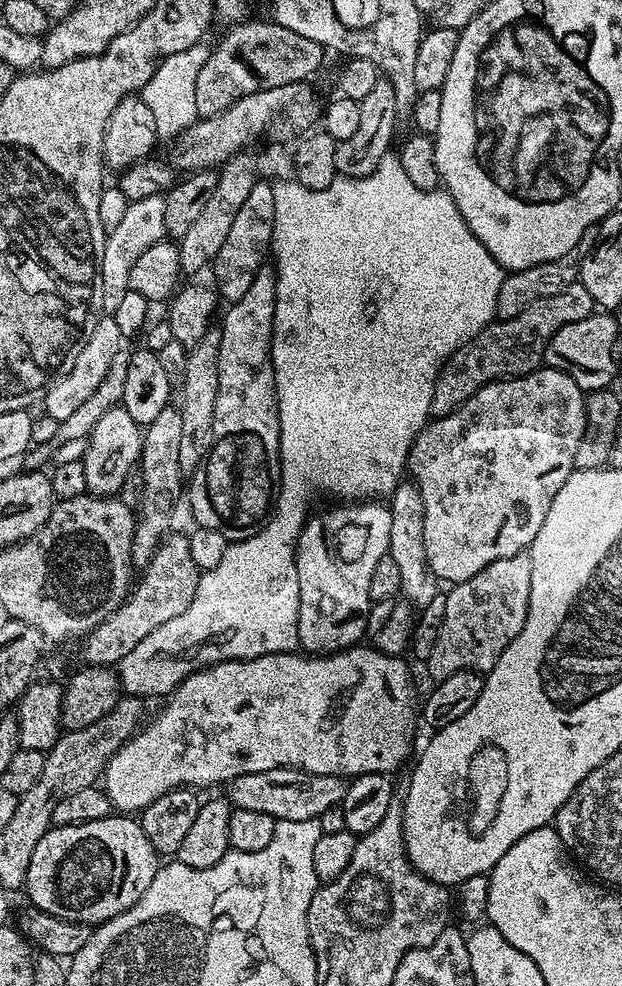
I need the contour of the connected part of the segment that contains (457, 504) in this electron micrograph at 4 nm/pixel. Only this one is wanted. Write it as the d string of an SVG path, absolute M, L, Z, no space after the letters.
M540 366L524 376L495 380L482 386L476 394L467 397L460 408L437 415L424 425L424 429L412 443L412 449L408 451L406 472L411 483L415 484L416 489L422 494L422 504L426 506L426 526L424 527L426 558L430 562L430 570L434 570L437 581L448 580L449 585L461 584L463 580L474 578L474 574L478 574L478 570L490 566L490 562L518 556L525 550L531 549L538 530L542 530L542 522L546 522L550 502L554 502L558 490L562 490L562 482L566 482L566 478L570 478L570 474L576 468L578 442L582 442L582 434L586 426L585 395L584 389L578 387L574 378L570 378L562 370Z

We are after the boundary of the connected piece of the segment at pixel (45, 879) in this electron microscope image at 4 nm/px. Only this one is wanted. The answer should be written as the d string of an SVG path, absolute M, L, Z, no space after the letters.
M113 814L98 822L49 828L42 842L38 842L34 858L30 858L26 893L32 899L29 900L31 907L41 908L46 914L72 920L75 924L99 926L105 920L130 910L130 906L146 894L150 882L154 882L157 867L158 853L150 846L139 819L128 814Z

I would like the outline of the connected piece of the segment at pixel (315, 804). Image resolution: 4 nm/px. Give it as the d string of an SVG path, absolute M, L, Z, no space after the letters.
M275 768L242 774L229 781L226 798L233 807L242 810L261 811L277 820L308 821L323 817L322 814L344 801L347 781L336 775L318 775L296 768Z

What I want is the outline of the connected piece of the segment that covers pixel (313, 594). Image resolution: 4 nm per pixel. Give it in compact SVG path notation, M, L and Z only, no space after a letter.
M352 502L347 506L340 506L344 508L328 508L325 512L320 512L317 514L309 515L307 522L304 523L304 528L300 532L300 537L296 543L296 565L298 566L298 586L300 587L300 601L298 602L298 614L296 615L296 638L299 644L299 647L303 649L305 653L314 655L314 656L330 656L333 652L342 652L346 648L350 648L361 643L360 640L363 636L366 636L368 632L368 612L372 608L374 600L370 594L370 582L373 577L374 568L378 565L379 559L384 555L388 554L388 547L390 546L390 507L387 503L384 502Z

